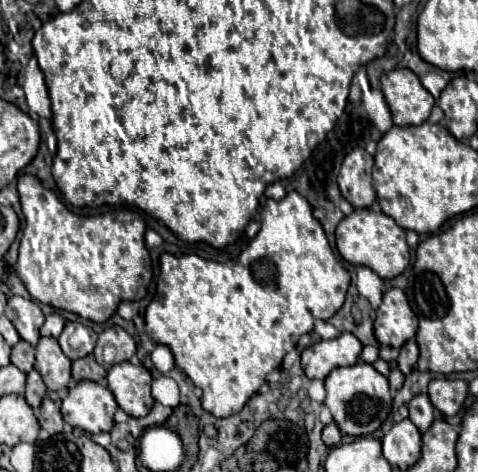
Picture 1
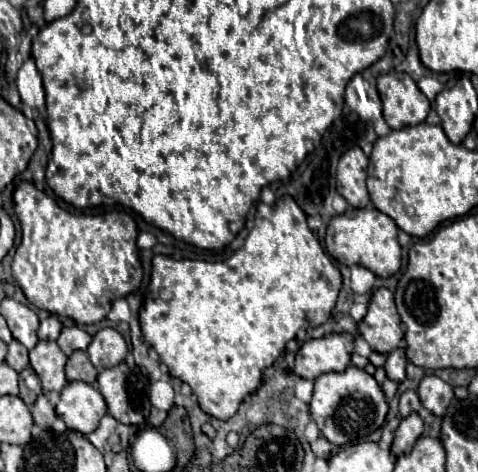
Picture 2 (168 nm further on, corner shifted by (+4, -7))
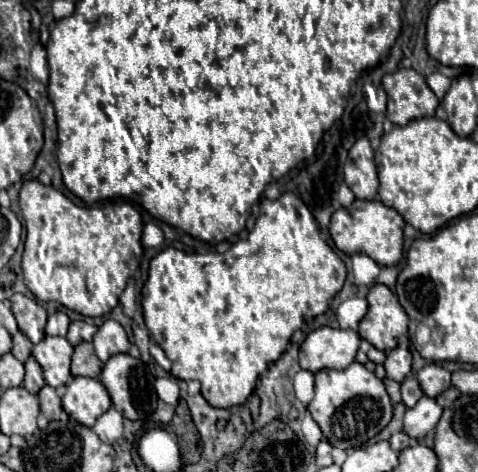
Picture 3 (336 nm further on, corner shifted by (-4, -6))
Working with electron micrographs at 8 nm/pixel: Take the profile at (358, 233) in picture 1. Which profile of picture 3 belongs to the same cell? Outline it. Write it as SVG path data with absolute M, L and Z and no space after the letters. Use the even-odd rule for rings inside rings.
M354 200L350 206L342 206L332 214L330 234L338 250L346 254L364 252L380 266L394 266L402 258L402 236L404 218L390 206L384 206L380 200Z

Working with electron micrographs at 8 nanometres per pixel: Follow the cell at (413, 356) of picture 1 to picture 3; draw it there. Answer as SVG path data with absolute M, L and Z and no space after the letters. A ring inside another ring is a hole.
M406 348L390 350L386 354L384 368L386 368L386 376L388 378L392 378L396 382L402 382L410 374L410 370L412 370L412 354Z

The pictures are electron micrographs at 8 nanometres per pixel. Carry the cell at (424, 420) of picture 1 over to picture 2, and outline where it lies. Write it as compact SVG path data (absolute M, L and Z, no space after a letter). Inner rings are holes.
M406 391L402 393L400 397L400 415L402 417L408 417L412 411L420 411L420 399L418 399L418 393L416 391Z

